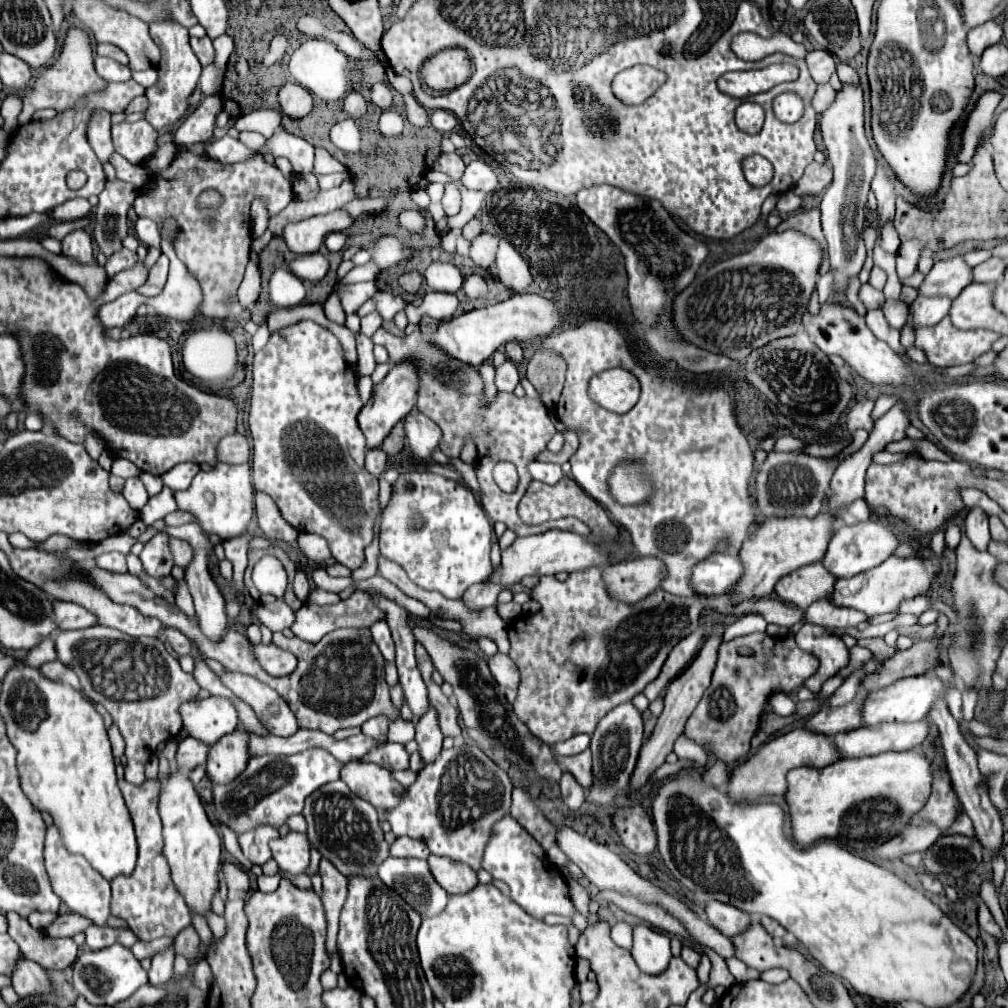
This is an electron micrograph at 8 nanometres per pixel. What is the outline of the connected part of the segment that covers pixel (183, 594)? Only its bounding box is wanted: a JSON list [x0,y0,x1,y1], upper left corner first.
[175,579,195,617]

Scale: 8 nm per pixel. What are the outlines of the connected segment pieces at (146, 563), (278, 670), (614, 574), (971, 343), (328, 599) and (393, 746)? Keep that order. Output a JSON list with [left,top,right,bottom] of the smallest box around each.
[[139,533,173,577],[251,643,297,677],[603,557,665,603],[915,315,999,367],[309,589,339,605],[365,743,409,771]]

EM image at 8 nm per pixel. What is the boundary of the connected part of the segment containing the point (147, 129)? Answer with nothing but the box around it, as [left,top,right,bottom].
[111,121,159,165]

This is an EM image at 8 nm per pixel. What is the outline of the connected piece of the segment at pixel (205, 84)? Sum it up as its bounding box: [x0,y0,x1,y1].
[197,65,221,97]

